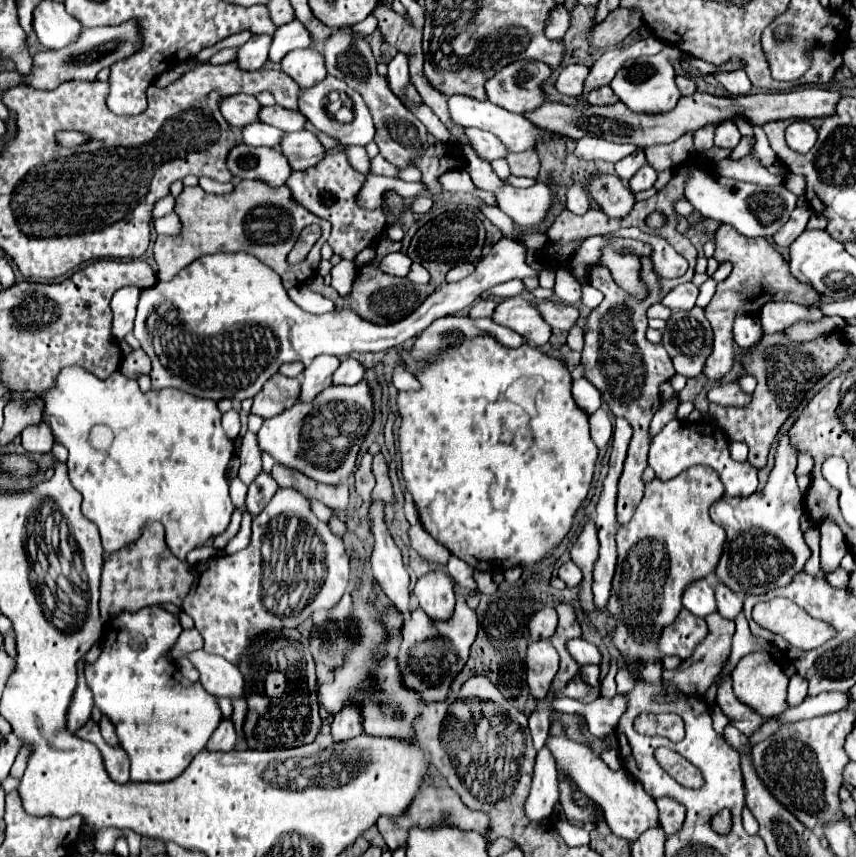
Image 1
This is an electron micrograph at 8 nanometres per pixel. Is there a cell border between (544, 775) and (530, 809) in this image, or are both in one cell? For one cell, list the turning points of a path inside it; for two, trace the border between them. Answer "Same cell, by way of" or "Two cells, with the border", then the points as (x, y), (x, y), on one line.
Same cell, by way of (544, 792)

